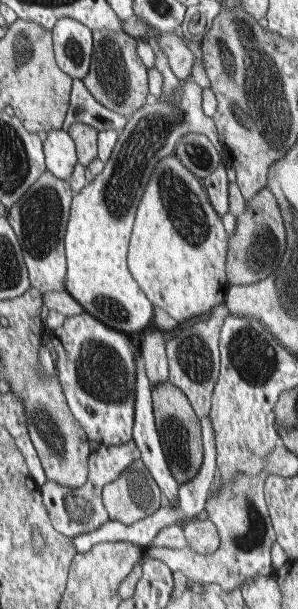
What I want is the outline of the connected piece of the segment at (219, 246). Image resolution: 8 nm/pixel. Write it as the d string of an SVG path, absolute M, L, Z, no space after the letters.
M175 154L160 159L137 207L127 253L128 269L153 308L164 309L182 325L196 315L229 303L231 287L228 285L226 267L228 250L228 233L221 216L210 205L201 180L186 170Z

